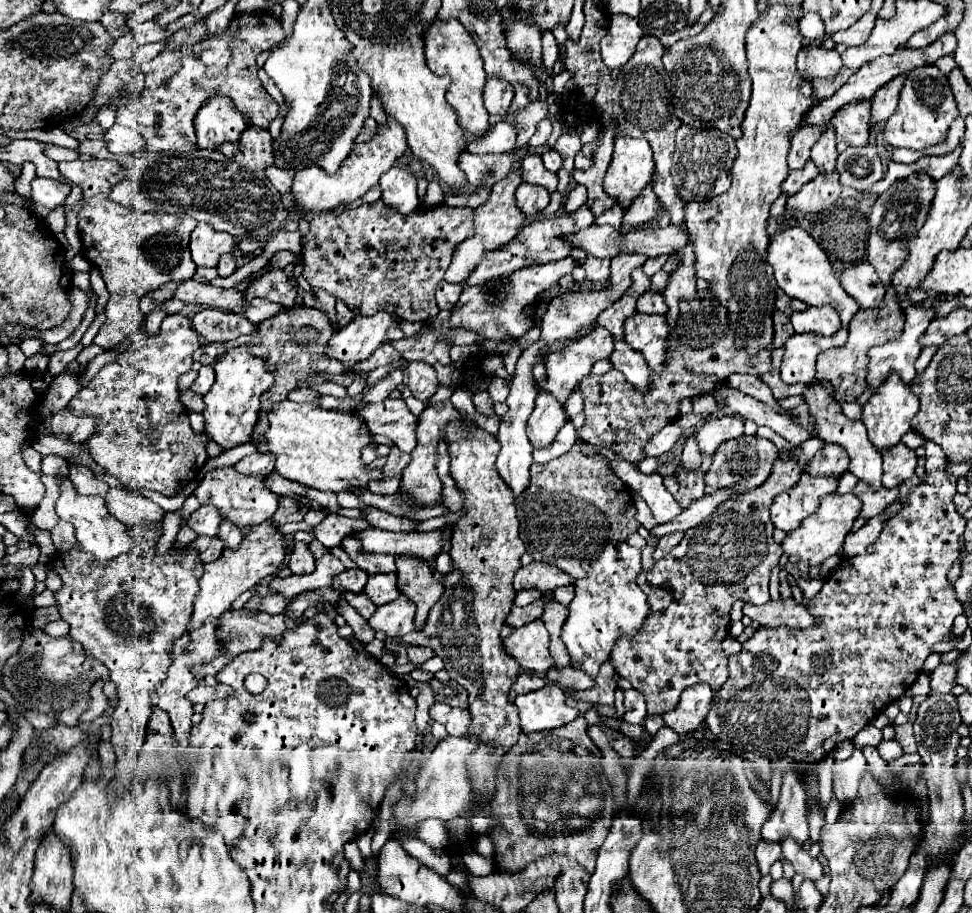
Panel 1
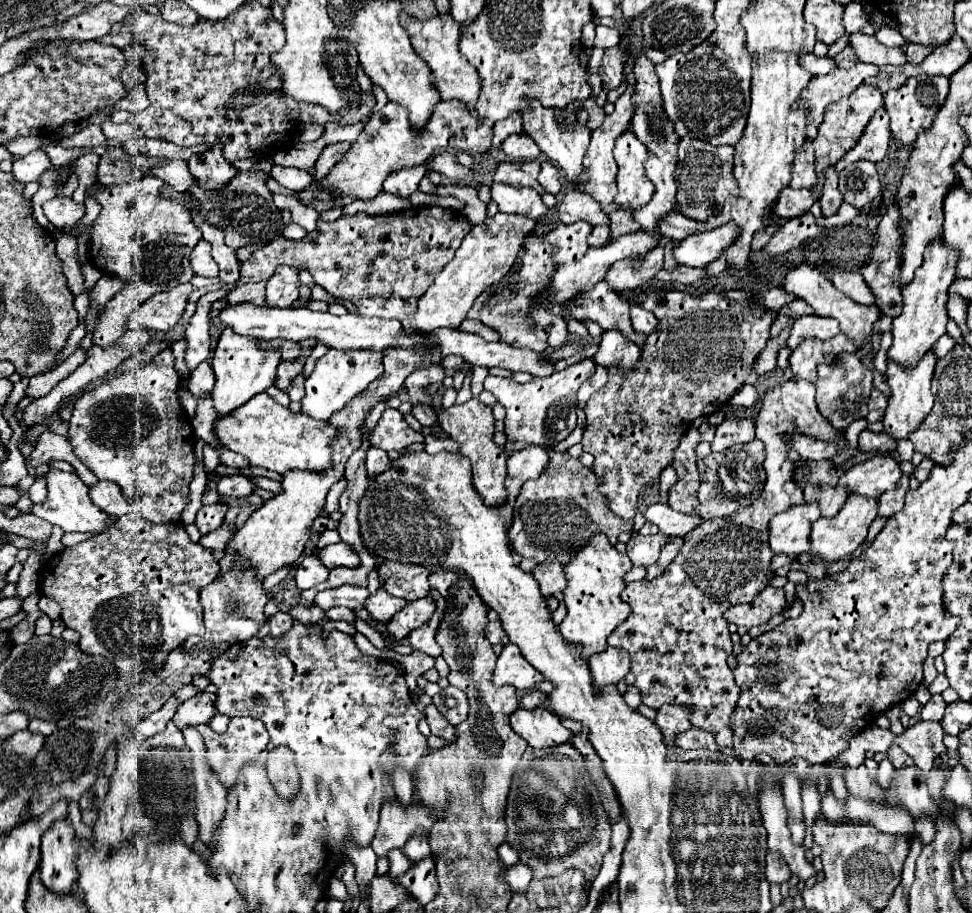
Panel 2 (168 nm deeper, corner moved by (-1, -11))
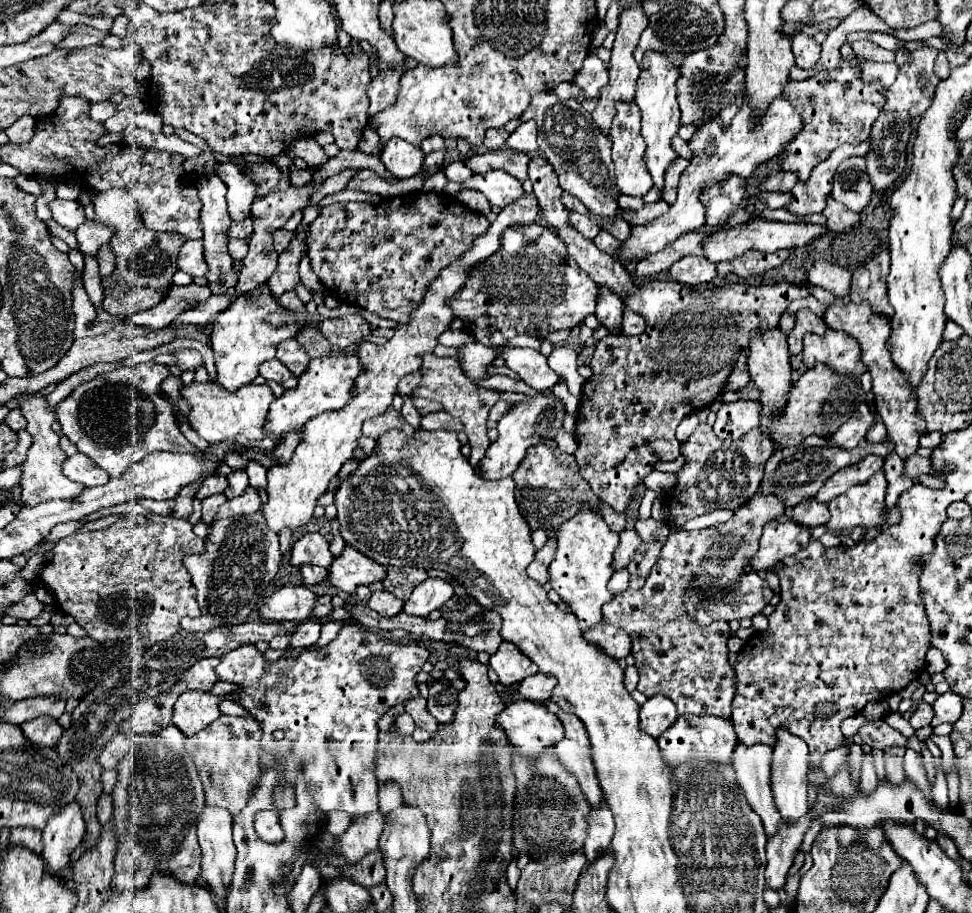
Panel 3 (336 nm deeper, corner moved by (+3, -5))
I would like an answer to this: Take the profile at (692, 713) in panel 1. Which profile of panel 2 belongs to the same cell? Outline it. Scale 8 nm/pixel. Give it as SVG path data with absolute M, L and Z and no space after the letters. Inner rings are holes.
M664 703L658 709L658 715L656 715L654 723L660 727L664 743L668 743L668 745L674 745L676 735L690 727L688 711L684 707L680 707L680 705L668 705L668 703Z

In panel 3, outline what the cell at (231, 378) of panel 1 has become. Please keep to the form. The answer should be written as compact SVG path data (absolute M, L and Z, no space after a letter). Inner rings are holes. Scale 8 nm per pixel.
M260 285L256 291L250 293L250 299L238 297L228 309L220 311L216 315L216 323L212 325L212 349L216 357L216 383L224 389L236 391L248 383L252 383L258 377L258 367L276 357L276 345L288 337L294 337L298 333L298 325L282 325L272 327L266 323L266 315L282 311L272 293L268 291L268 285Z

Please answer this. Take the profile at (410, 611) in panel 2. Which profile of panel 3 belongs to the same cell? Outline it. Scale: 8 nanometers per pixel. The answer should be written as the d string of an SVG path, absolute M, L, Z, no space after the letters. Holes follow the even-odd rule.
M426 579L424 583L420 583L412 591L412 595L404 603L402 611L408 613L408 615L426 617L434 609L440 609L452 595L454 595L454 591L452 591L452 585L448 581L444 581L444 579Z

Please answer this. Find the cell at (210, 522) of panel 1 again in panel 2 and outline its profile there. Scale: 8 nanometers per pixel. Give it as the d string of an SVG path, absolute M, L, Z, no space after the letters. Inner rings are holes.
M214 503L214 505L204 505L198 513L196 513L196 525L200 529L202 535L214 531L216 527L220 527L224 523L224 515L226 515L226 505L224 503Z

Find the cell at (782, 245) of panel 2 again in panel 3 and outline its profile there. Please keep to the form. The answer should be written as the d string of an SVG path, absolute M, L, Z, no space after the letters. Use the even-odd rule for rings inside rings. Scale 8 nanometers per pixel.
M750 249L742 257L734 257L732 261L716 263L716 269L718 269L718 275L736 273L738 277L746 279L746 277L752 277L752 275L758 275L758 273L764 273L768 269L782 265L788 255L790 255L788 249L774 251L774 253L762 253L762 251Z

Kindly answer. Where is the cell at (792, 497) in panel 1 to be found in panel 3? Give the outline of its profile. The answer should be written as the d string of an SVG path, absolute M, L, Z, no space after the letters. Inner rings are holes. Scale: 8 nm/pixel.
M772 519L764 525L764 533L760 537L760 549L750 559L750 565L756 571L766 571L776 561L786 555L794 555L810 543L810 529L802 527L794 519L786 519L784 523Z

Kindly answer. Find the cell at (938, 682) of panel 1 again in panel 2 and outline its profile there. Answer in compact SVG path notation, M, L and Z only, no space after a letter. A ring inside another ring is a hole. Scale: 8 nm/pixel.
M932 695L932 699L920 709L920 719L922 721L940 721L944 717L946 703L940 695Z

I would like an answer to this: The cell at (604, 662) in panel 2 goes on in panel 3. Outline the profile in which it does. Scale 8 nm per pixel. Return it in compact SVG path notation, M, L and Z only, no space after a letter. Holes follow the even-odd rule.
M598 625L598 629L590 629L584 633L584 639L596 647L600 647L612 659L624 659L630 653L630 637L624 629L614 629L614 625Z

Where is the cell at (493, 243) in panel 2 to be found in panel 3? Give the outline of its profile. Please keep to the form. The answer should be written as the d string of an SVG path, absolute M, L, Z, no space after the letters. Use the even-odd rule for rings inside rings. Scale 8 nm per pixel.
M524 195L522 201L514 201L506 205L498 213L496 221L490 223L488 231L478 235L472 241L470 249L460 255L460 259L456 259L454 263L450 263L438 273L438 277L428 285L422 303L410 313L410 321L400 323L394 329L394 335L390 341L386 341L384 345L374 345L374 343L360 345L358 355L362 357L362 365L366 365L366 373L358 377L358 389L354 391L354 397L350 399L350 403L344 409L322 413L310 419L304 425L302 445L296 447L292 461L288 465L282 465L282 467L274 465L272 469L268 469L268 489L266 489L268 501L262 505L260 511L274 533L280 533L282 529L290 529L292 533L296 533L298 529L306 527L312 521L312 513L314 513L314 507L318 505L318 497L326 493L330 481L338 475L342 463L352 457L356 449L356 441L362 435L360 433L362 423L366 419L382 415L388 409L396 393L398 381L404 375L418 371L422 367L422 353L432 353L438 343L438 337L450 329L454 315L448 301L466 285L472 269L476 269L478 263L486 261L490 255L494 255L500 249L498 245L500 245L502 233L508 227L530 225L534 223L536 215L538 215L538 201L534 195Z

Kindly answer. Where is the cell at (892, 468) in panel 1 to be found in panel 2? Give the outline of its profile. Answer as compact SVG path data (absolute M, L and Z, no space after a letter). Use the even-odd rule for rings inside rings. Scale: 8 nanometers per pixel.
M876 455L864 463L854 465L844 473L840 485L844 485L850 493L858 493L864 497L878 497L888 489L894 489L900 479L898 461L886 455Z

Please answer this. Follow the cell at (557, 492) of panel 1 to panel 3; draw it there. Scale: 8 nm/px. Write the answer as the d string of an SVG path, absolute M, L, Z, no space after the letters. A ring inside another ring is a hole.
M554 439L542 441L542 445L530 447L518 469L512 473L516 481L516 503L524 521L532 531L546 529L548 539L554 539L558 527L574 517L578 509L588 509L592 513L600 513L600 499L593 493L589 484L582 479L574 455L560 451Z

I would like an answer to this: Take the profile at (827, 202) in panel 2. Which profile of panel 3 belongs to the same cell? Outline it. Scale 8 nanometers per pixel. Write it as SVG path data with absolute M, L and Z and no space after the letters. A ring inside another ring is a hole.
M828 195L828 205L826 205L826 209L822 213L828 219L828 229L834 231L834 233L844 233L846 229L850 229L860 219L858 213L846 209L846 205L834 201L832 195Z

